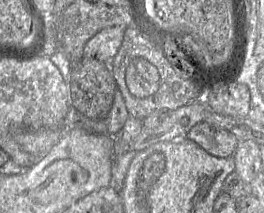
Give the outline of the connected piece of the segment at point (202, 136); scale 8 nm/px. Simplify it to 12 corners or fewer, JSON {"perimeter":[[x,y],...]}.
{"perimeter":[[204,121],[186,137],[218,158],[233,156],[239,139]]}

